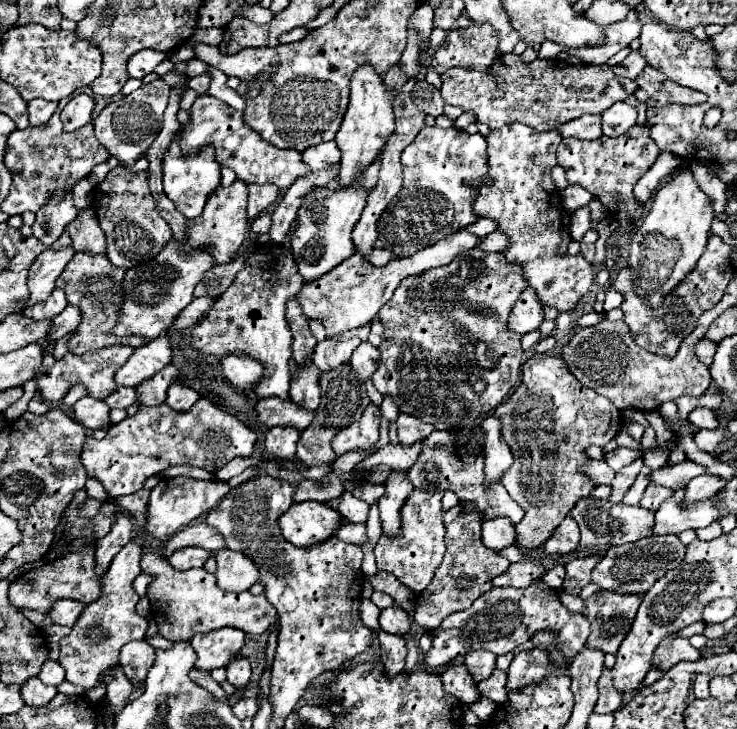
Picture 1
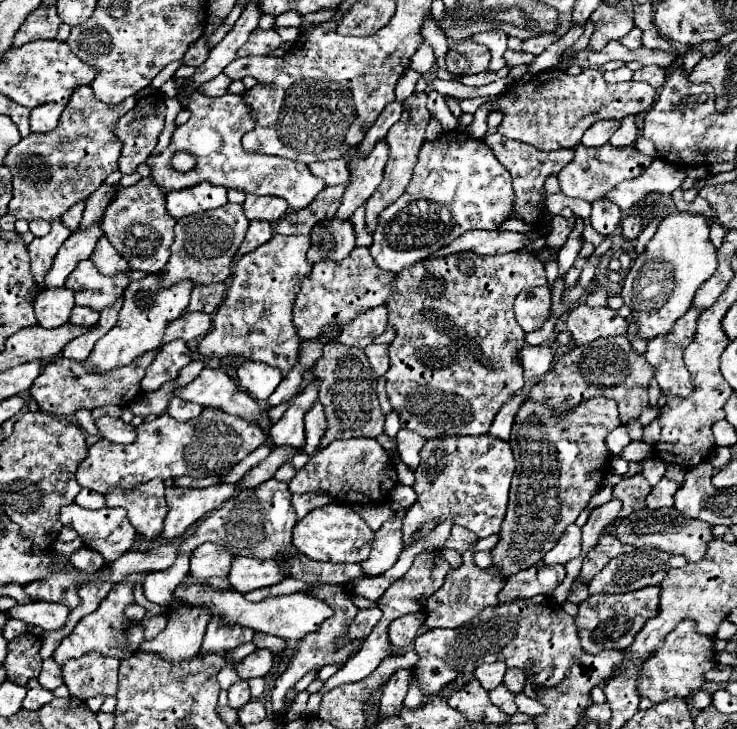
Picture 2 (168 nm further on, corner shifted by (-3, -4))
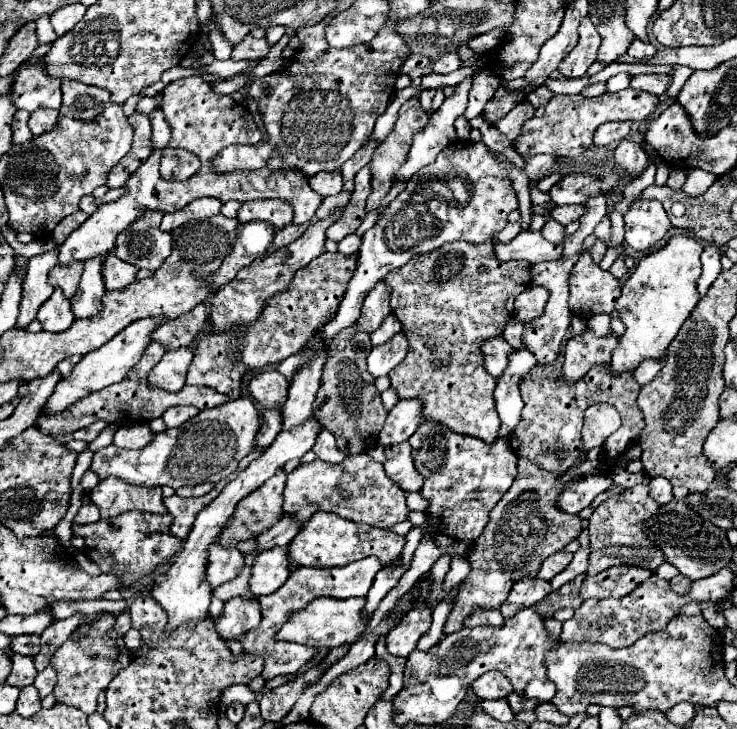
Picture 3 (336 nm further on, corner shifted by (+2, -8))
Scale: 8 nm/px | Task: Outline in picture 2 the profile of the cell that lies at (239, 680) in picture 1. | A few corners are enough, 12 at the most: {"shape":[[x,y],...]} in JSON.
{"shape":[[238,680],[228,690],[228,704],[238,710],[250,702],[248,680]]}

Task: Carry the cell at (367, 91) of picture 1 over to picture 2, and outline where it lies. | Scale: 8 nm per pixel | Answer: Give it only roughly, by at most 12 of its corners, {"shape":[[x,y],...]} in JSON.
{"shape":[[388,142],[348,150],[350,184],[338,218],[350,218],[382,182]]}

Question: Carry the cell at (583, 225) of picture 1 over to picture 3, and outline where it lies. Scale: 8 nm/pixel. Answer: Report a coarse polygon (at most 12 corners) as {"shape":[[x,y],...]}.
{"shape":[[589,252],[569,276],[569,310],[583,320],[611,314],[621,282]]}

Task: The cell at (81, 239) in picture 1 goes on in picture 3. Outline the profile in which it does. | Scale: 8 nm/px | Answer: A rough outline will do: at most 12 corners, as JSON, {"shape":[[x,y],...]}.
{"shape":[[109,254],[103,264],[107,290],[137,280],[137,268]]}

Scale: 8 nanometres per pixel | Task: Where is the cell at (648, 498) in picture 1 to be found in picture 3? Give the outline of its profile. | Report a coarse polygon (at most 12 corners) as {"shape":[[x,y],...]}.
{"shape":[[653,478],[651,496],[659,504],[673,500],[671,482]]}

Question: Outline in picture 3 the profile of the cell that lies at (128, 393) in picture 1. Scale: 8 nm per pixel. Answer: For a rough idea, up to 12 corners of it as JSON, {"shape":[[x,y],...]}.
{"shape":[[93,422],[81,432],[75,432],[75,440],[93,442],[107,422]]}

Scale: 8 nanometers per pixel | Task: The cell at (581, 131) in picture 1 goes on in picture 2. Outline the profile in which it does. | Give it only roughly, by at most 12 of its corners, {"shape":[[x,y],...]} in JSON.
{"shape":[[600,120],[584,132],[584,146],[604,146],[620,120]]}

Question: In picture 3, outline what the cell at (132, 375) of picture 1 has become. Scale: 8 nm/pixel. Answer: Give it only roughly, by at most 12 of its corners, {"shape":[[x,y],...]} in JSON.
{"shape":[[191,348],[163,354],[149,384],[179,392],[193,360]]}

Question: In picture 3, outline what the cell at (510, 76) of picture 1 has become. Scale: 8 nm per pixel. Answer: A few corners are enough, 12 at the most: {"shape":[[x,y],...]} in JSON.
{"shape":[[625,88],[553,96],[515,140],[521,156],[579,158],[595,128],[643,122],[659,104]]}

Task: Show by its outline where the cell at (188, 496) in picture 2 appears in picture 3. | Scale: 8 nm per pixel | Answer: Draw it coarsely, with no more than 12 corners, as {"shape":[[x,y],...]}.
{"shape":[[165,498],[171,534],[185,540],[195,516],[215,498]]}

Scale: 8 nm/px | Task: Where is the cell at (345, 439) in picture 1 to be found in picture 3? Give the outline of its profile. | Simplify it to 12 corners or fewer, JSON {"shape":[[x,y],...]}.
{"shape":[[369,454],[287,474],[283,514],[321,510],[383,530],[405,492]]}

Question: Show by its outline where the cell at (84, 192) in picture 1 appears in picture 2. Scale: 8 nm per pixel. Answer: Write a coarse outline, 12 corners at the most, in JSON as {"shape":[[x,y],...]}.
{"shape":[[78,202],[62,216],[70,230],[76,230],[82,212],[84,202]]}

